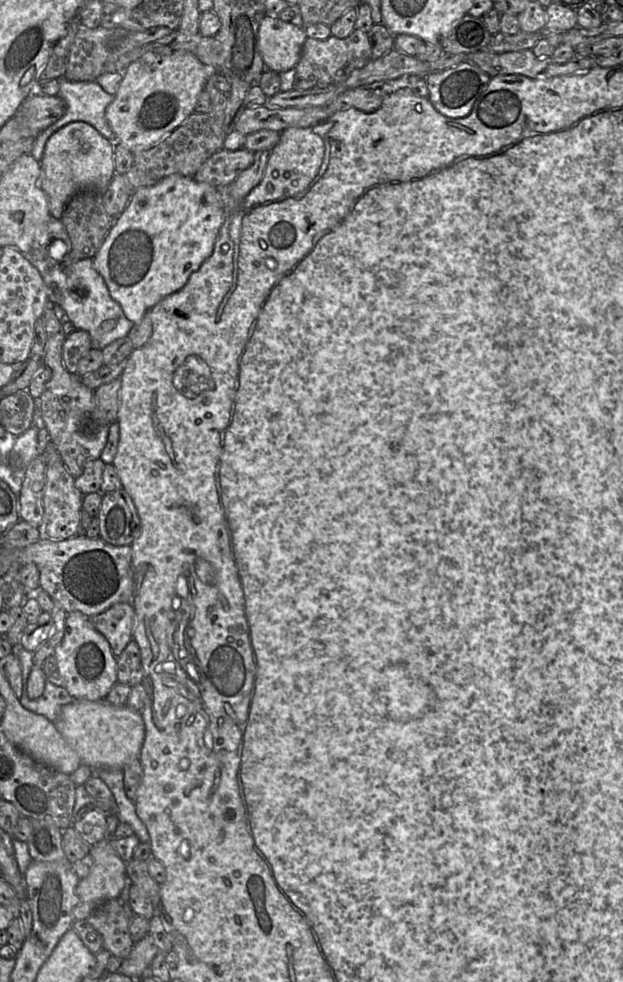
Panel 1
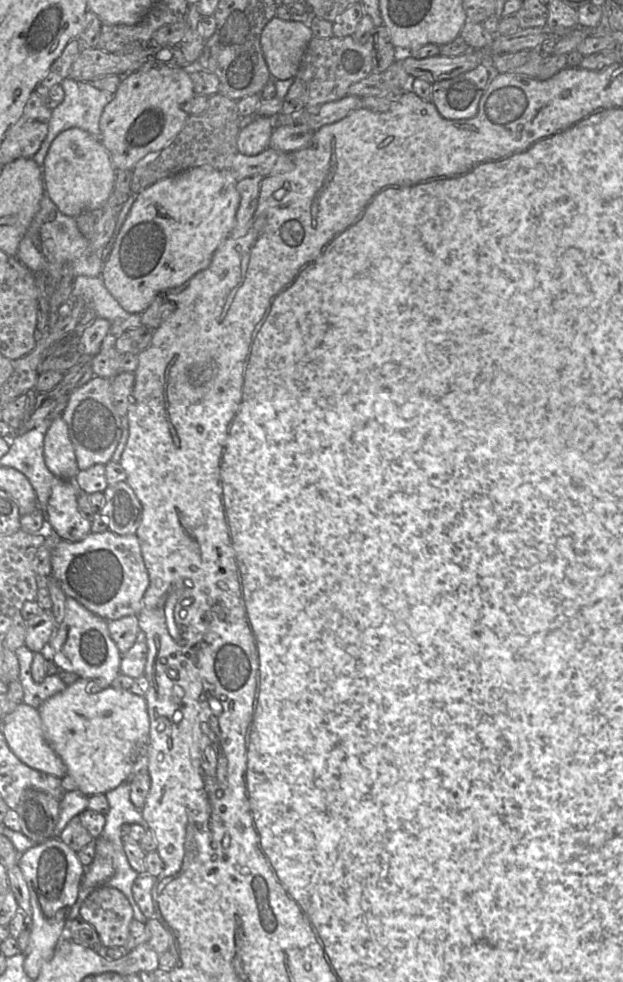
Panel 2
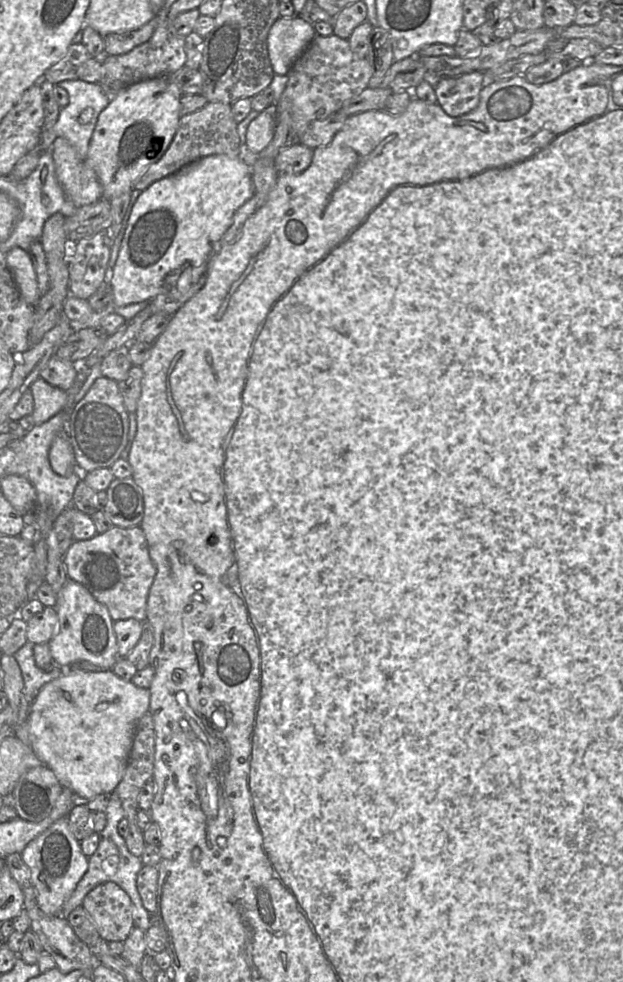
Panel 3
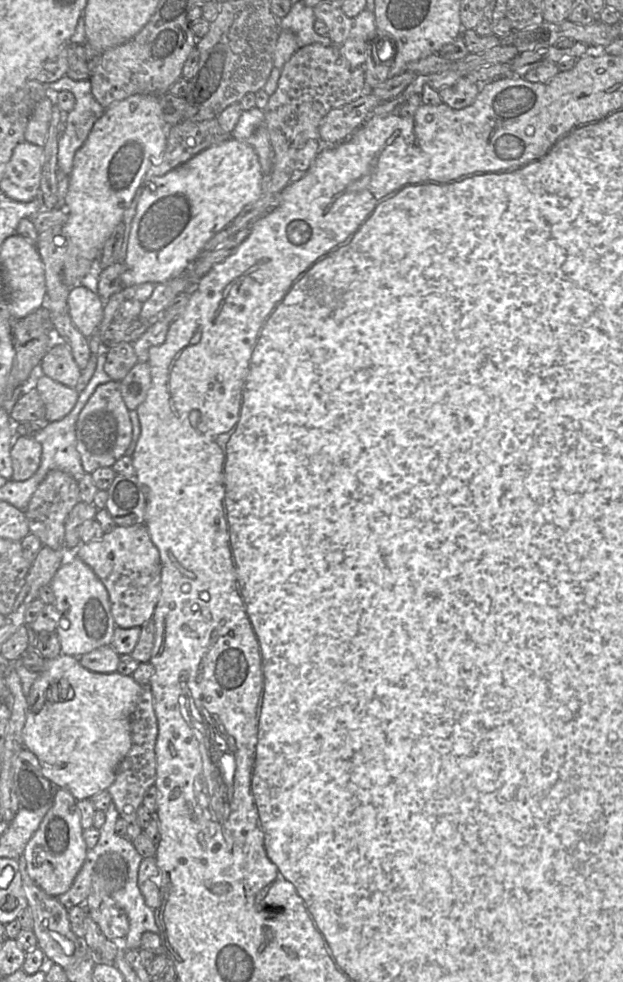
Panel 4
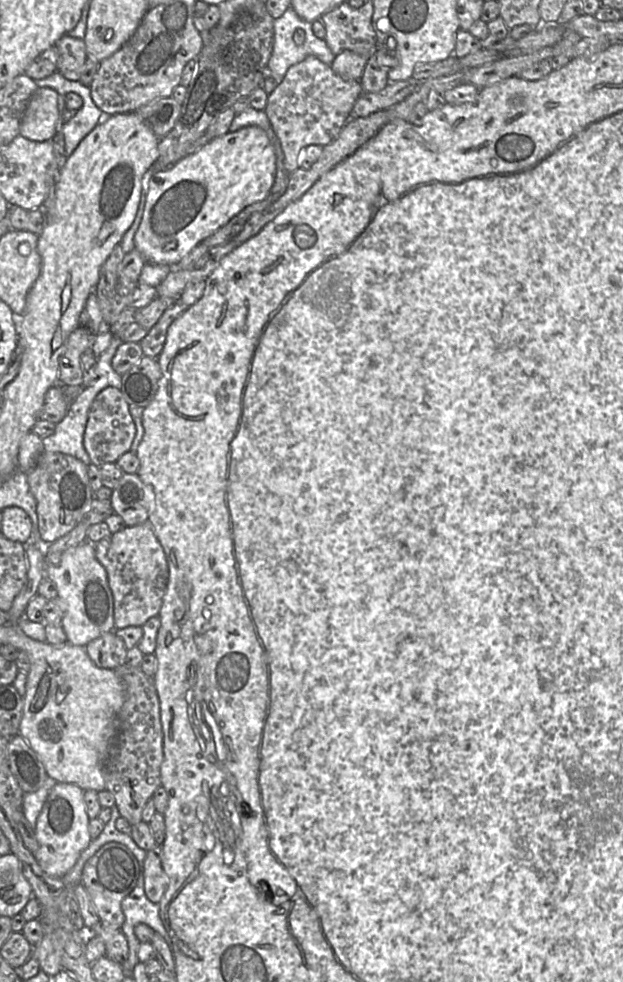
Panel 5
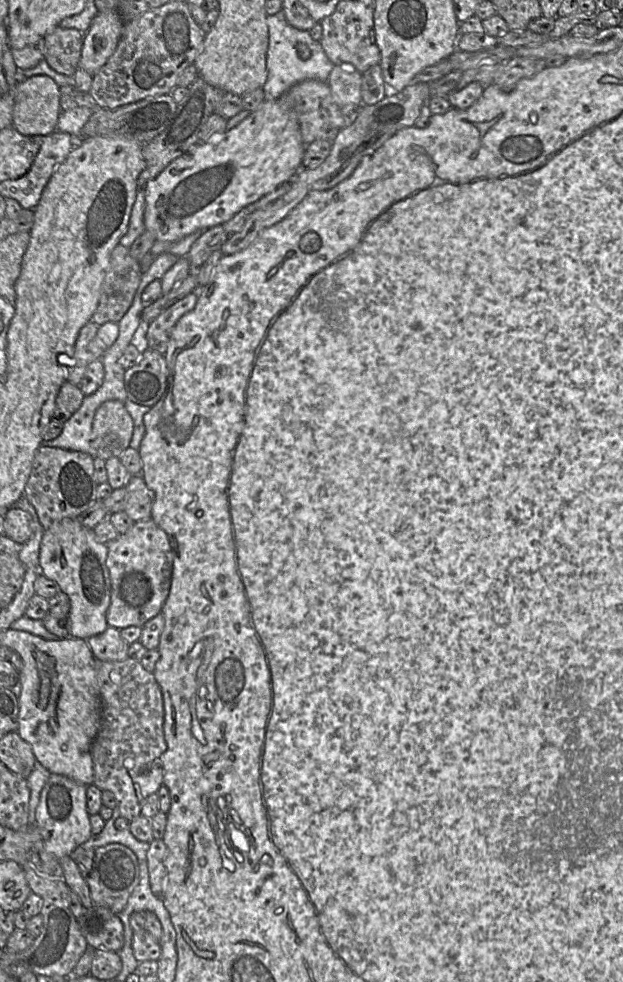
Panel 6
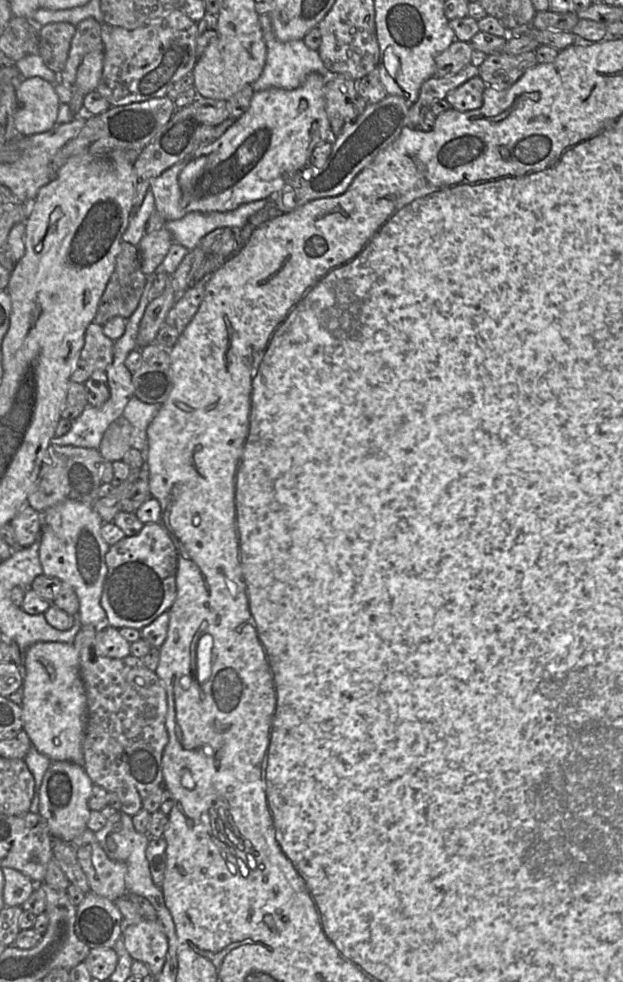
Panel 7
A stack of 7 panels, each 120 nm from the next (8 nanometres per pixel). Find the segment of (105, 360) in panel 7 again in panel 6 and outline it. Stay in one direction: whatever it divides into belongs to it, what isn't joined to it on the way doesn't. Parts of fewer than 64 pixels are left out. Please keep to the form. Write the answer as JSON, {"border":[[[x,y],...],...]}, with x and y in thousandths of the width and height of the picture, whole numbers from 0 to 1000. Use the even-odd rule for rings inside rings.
{"border":[[[143,327],[127,337],[116,368],[106,374],[108,389],[127,392],[141,372],[149,368],[162,367],[173,355],[156,342],[157,333],[156,330]]]}

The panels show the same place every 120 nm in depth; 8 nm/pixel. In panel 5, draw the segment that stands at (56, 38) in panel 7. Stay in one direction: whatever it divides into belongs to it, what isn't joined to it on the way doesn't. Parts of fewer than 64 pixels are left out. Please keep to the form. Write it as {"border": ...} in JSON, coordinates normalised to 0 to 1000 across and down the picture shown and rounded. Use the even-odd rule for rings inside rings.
{"border":[[[103,36],[85,47],[91,50],[91,72],[112,82],[127,82],[140,60],[135,41]]]}

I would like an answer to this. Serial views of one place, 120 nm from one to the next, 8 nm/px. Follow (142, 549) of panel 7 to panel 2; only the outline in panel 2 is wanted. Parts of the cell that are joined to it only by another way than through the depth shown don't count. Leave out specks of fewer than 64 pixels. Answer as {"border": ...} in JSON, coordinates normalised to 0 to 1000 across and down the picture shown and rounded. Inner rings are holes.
{"border":[[[173,539],[165,543],[144,543],[124,552],[96,551],[83,561],[82,587],[95,594],[108,608],[120,610],[140,621],[169,631],[193,630],[205,626],[220,627],[241,594],[218,544],[196,546]]]}

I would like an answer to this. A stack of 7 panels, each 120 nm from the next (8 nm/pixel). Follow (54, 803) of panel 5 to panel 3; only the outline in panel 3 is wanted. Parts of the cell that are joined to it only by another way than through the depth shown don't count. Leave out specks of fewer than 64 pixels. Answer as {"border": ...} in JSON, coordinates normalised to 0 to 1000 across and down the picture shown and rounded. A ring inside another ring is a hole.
{"border":[[[109,830],[55,853],[34,868],[34,873],[47,885],[61,924],[77,933],[95,933],[141,884],[141,873],[133,870],[128,857],[111,844]]]}

